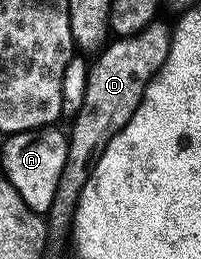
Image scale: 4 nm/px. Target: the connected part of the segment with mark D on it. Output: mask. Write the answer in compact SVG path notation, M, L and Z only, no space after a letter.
M158 19L136 35L115 38L108 47L106 45L98 53L101 54L97 61L91 62L84 105L80 108L80 112L75 114L72 131L70 129L68 133L66 166L63 168L62 178L59 179L54 202L46 214L48 235L51 240L56 241L60 233L64 232L69 210L74 208L73 198L79 197L77 189L84 188L85 183L88 182L95 158L99 156L106 142L133 117L145 87L166 61L172 42L172 29L170 25L167 26L162 22L163 20Z

